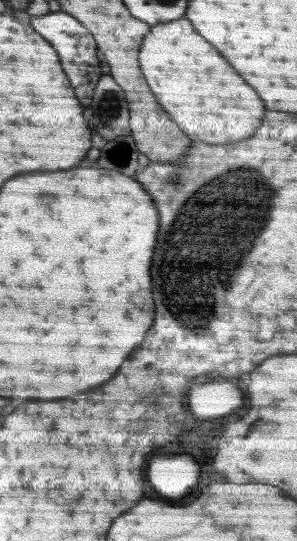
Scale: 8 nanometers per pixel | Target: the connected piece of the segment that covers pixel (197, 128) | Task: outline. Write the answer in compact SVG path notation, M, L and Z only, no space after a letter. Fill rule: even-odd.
M186 16L151 27L139 50L148 86L156 90L156 98L164 102L164 110L180 122L187 137L208 144L228 144L250 138L264 118L264 102L252 86L226 62L218 50L208 44L188 22Z

